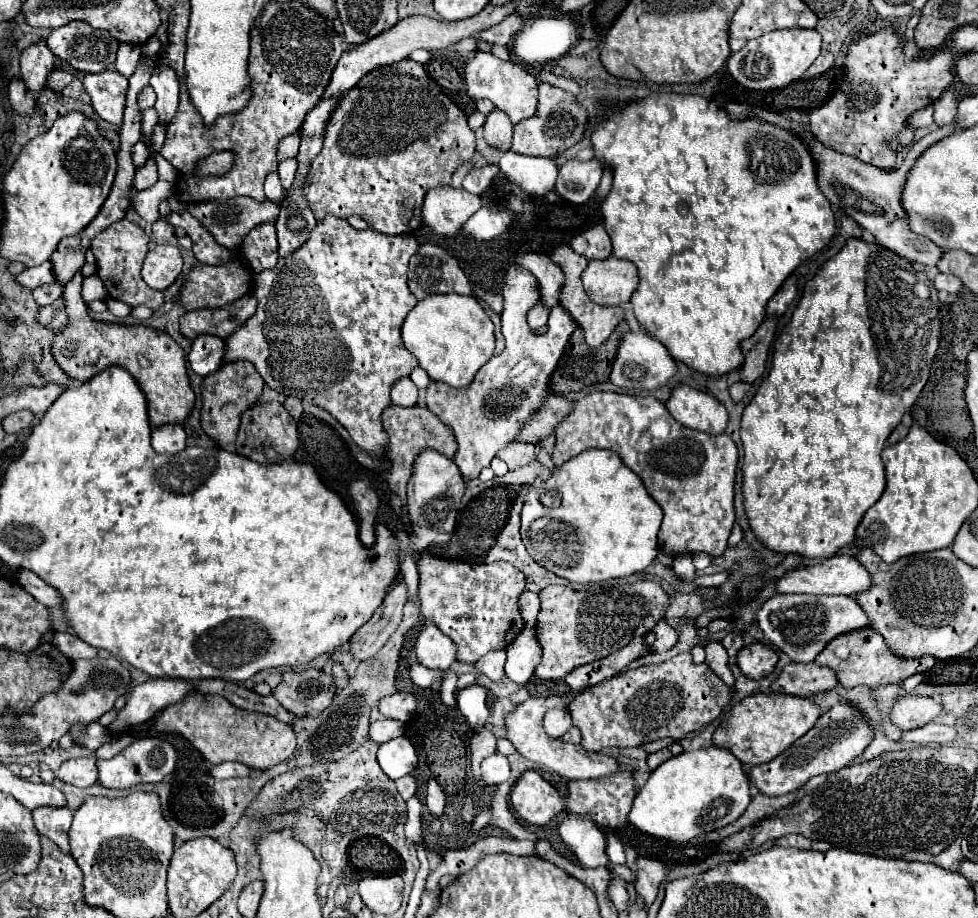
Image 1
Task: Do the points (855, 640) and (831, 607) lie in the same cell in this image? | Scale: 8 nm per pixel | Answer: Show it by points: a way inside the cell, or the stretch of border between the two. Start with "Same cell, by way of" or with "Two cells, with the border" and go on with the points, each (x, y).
Two cells, with the border (814, 662), (815, 657), (835, 637), (855, 629), (870, 626)

